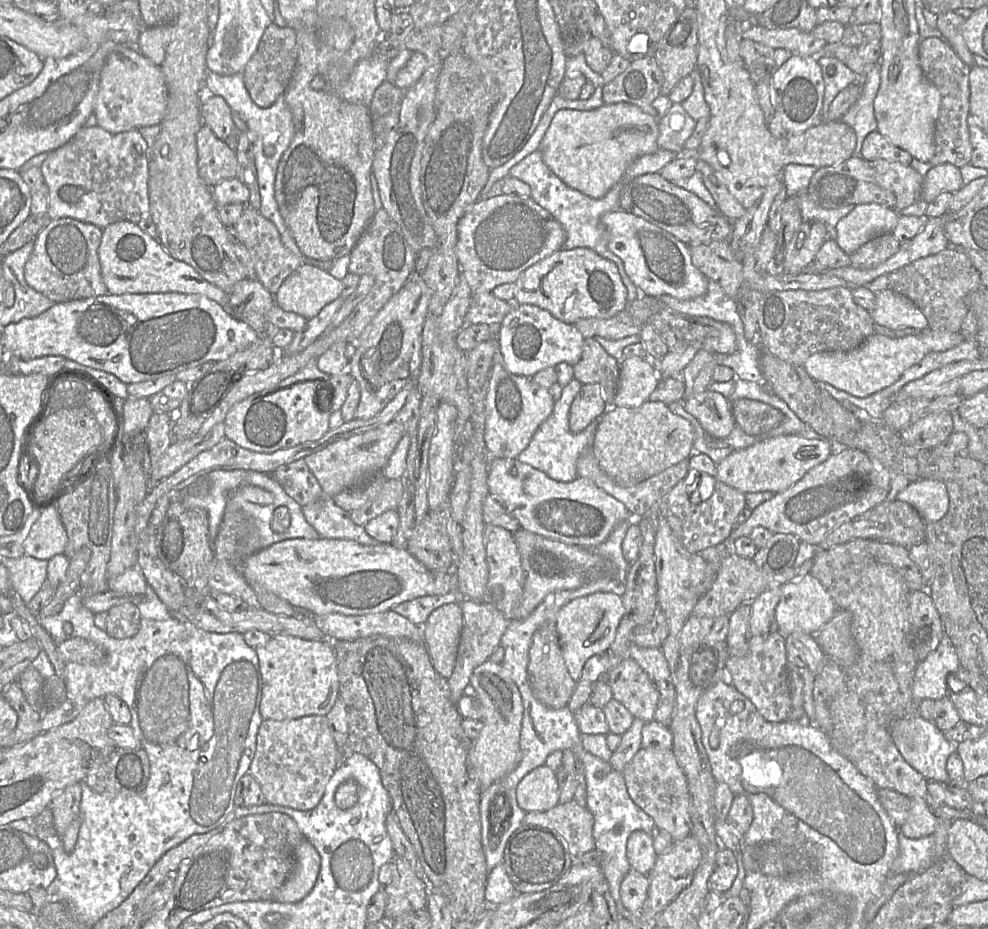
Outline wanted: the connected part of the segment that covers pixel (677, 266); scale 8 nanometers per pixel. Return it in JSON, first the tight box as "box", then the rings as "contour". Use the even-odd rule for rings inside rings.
{"box":[601,209,709,300],"contour":[[[622,209],[604,214],[601,220],[609,234],[609,250],[621,259],[628,277],[642,294],[667,294],[685,300],[707,293],[709,280],[692,264],[690,248],[682,241]]]}

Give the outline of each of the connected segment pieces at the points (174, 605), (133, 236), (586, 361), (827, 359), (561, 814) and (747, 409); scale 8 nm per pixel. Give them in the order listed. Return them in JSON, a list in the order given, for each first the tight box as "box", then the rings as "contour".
[{"box":[138,524,328,640],"contour":[[[148,524],[138,536],[138,566],[142,570],[147,583],[153,588],[159,599],[166,605],[172,618],[189,623],[208,632],[229,633],[238,632],[242,635],[249,630],[259,630],[271,637],[290,635],[307,640],[328,639],[317,627],[311,617],[293,617],[275,614],[263,608],[250,608],[240,612],[228,611],[218,605],[207,592],[195,592],[186,588],[183,580],[169,570],[159,558],[156,550],[157,527]]]},{"box":[98,221,229,311],"contour":[[[119,221],[104,228],[98,248],[98,257],[102,279],[109,294],[167,292],[200,294],[229,311],[228,293],[206,281],[191,265],[173,258],[158,239],[142,231],[136,223]]]},{"box":[573,337,620,405],"contour":[[[594,337],[584,339],[582,356],[573,366],[573,376],[581,384],[600,384],[606,405],[614,405],[620,361],[609,355]]]},{"box":[803,328,964,397],"contour":[[[931,328],[900,338],[874,333],[854,350],[814,353],[805,361],[803,367],[815,381],[828,382],[857,397],[867,397],[895,383],[908,368],[928,353],[947,351],[964,340],[960,332]]]},{"box":[523,800,595,856],"contour":[[[575,800],[559,803],[546,811],[527,812],[523,823],[542,825],[559,832],[572,856],[595,849],[593,814]]]},{"box":[732,398,784,436],"contour":[[[748,398],[732,403],[732,410],[736,425],[752,436],[766,433],[784,420],[784,414],[779,409]]]}]

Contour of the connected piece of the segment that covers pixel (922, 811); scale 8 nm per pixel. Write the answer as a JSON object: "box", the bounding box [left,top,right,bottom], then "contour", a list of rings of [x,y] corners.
{"box":[900,797,939,839],"contour":[[[912,797],[909,814],[900,826],[900,832],[908,838],[919,839],[933,834],[939,823],[926,799]]]}

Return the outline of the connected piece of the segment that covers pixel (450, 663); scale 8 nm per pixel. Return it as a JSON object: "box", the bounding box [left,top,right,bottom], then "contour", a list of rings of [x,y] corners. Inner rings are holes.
{"box":[422,602,462,679],"contour":[[[460,602],[438,607],[422,626],[423,643],[433,666],[446,679],[451,676],[455,667],[462,628]]]}

